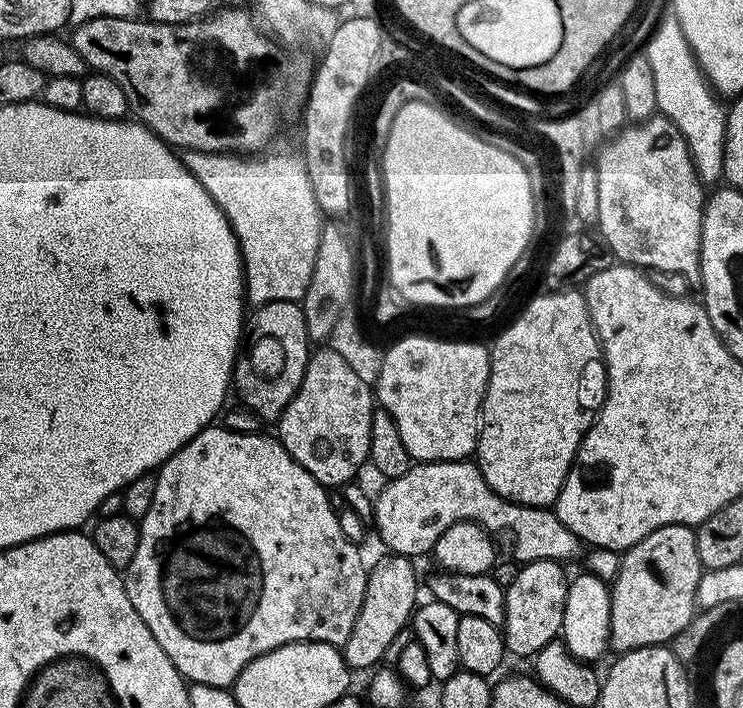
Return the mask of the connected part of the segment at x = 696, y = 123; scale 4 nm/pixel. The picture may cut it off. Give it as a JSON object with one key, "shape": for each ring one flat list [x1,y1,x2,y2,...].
{"shape":[[665,15,657,24,655,32,648,38,646,55,650,62,650,70,654,70,654,90,658,90,659,115,674,122,674,126,682,134,682,138,692,155,700,183,705,186,715,185,717,183,715,180,720,180,724,175,724,140,727,138,726,108,725,105,720,105,722,103,721,97,717,95,712,85,708,83,707,76,700,69,700,64,692,52,692,47,686,42,686,38,682,34,682,26,675,15]]}

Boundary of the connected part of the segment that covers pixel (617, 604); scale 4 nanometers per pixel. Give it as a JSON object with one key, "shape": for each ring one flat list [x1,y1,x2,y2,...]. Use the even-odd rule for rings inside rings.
{"shape":[[667,524,642,538,621,555,620,569,611,581,611,651,619,654,667,645,698,611,696,591,702,565,695,531,686,524]]}

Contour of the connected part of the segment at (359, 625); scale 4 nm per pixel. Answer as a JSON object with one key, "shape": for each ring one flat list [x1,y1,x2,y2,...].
{"shape":[[387,554,373,569,368,570,366,594,362,598,358,618,354,618,354,630,350,630,350,638,346,638,342,646,344,661,349,669,375,669,383,661,390,642,398,632,409,627,412,614,417,609,415,594,421,585,416,578,418,571,407,556]]}

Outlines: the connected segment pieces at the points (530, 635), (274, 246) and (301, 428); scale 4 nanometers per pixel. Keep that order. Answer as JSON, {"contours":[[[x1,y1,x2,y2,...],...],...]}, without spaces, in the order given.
{"contours":[[[535,560,523,565,517,571,514,582,504,589,504,646,516,656,535,658,538,650,546,642,561,635,560,627,566,610,569,573,564,573,565,565,558,560]],[[185,151,182,159,189,170,194,174,194,178,198,178,198,182,202,182,202,186,210,194,210,198,214,198,224,216,228,220,228,225,232,227,232,233,236,235,236,240,240,244,240,259,244,269,244,291,246,300,249,305,259,306,261,304,269,304,275,300,295,300,303,301,304,292,310,286,310,278,314,274,314,262,318,254,318,246,320,245,320,234,322,231,322,213,315,201,314,190,310,184,310,175,304,165,303,155,292,152,268,152,263,154,229,154,226,152,190,152]],[[320,346,308,357,306,374,302,378,302,386,298,386,298,394,286,406,286,410,280,415,278,427,278,439,309,474,324,485,325,489,339,489,357,479,356,471,363,464,369,463,368,451,370,450,370,422,374,411,374,392,370,384,358,378,354,372,352,361,342,358,341,354,329,346]]]}

